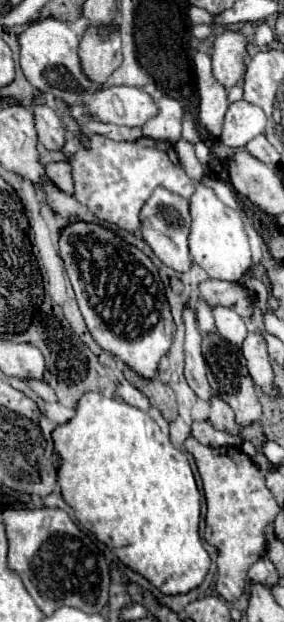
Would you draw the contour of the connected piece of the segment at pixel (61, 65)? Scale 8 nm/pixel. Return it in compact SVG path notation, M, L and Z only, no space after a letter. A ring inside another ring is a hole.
M57 19L31 21L25 33L19 35L21 45L21 69L27 81L37 87L41 93L53 93L57 99L63 99L69 107L83 105L85 111L101 123L125 125L125 127L143 127L149 119L157 115L155 101L139 87L101 87L87 79L79 65L79 37L71 27Z

